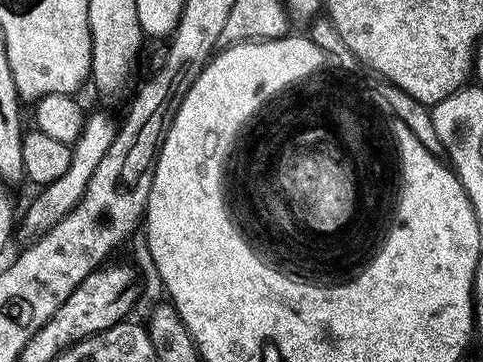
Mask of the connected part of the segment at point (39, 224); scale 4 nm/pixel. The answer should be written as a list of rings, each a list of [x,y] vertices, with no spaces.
[[[100,111],[87,114],[79,138],[73,145],[67,171],[54,183],[43,186],[43,189],[39,192],[41,194],[29,205],[21,225],[19,222],[19,232],[21,229],[23,235],[28,237],[27,239],[40,236],[54,223],[66,216],[81,201],[81,197],[89,185],[91,175],[93,175],[95,168],[102,161],[102,156],[106,155],[106,151],[109,150],[113,139],[116,137],[116,130],[115,122],[112,123],[106,114]]]

